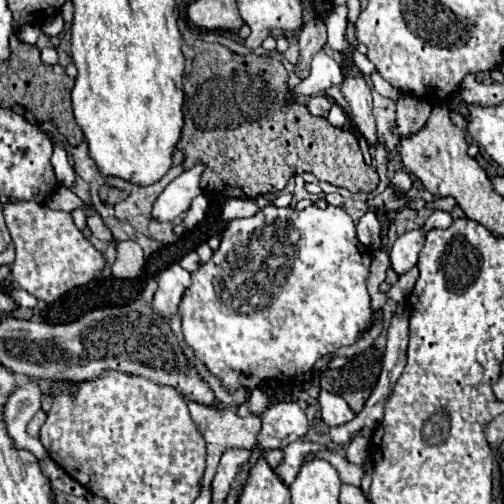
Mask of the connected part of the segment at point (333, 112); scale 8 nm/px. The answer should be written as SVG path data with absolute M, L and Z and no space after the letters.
M332 105L332 109L328 111L328 115L324 117L332 127L346 127L348 125L348 117L346 117L346 113L342 111L342 107L340 105Z

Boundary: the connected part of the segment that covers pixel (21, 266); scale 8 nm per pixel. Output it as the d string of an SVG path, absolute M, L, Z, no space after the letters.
M6 201L4 217L16 247L12 277L36 299L54 303L74 287L90 283L106 269L106 257L74 225L70 213L54 211L34 201Z

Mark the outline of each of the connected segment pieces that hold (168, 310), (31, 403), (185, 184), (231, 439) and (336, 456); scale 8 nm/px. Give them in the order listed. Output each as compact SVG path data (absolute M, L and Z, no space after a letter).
M178 263L170 265L158 277L158 289L154 293L150 307L156 313L160 313L166 321L170 321L176 315L178 303L188 285L190 285L190 273L186 269L182 269Z
M30 377L20 387L16 387L16 391L10 395L10 399L6 403L4 419L8 423L8 433L14 439L16 447L32 451L38 457L38 461L46 461L48 453L42 447L40 439L30 437L26 433L26 425L40 409L40 385L36 385L36 381L38 379Z
M196 165L188 171L184 171L180 177L176 177L154 201L152 217L160 221L174 221L182 211L190 207L190 201L202 193L198 187L200 175L204 171L204 165Z
M186 399L186 403L188 403L188 409L190 409L194 423L198 425L198 431L204 435L204 439L208 443L206 473L202 479L202 487L206 487L212 483L212 477L216 473L216 465L218 465L222 453L226 453L228 449L252 449L256 445L256 435L260 431L260 417L256 417L256 415L238 417L226 407L214 407L214 405L210 407L210 405L202 405L198 401L188 401L188 399Z
M330 451L306 455L306 459L312 459L312 457L322 457L322 459L330 461L330 465L338 471L342 483L350 483L350 485L360 487L362 477L364 477L364 467L362 467L362 465L352 465L350 461L346 461L344 455L340 455L340 453L330 453Z

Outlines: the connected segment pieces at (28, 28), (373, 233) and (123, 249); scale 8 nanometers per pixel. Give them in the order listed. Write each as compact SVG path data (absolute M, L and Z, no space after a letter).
M22 25L22 27L16 31L16 35L18 35L20 41L34 45L36 39L38 39L38 35L40 35L40 27L36 27L36 25Z
M368 211L356 225L357 237L361 243L371 250L381 246L381 225L374 212Z
M116 241L116 251L118 251L118 257L112 265L112 275L120 279L140 277L142 267L144 267L142 247L136 241L126 241L126 243Z

